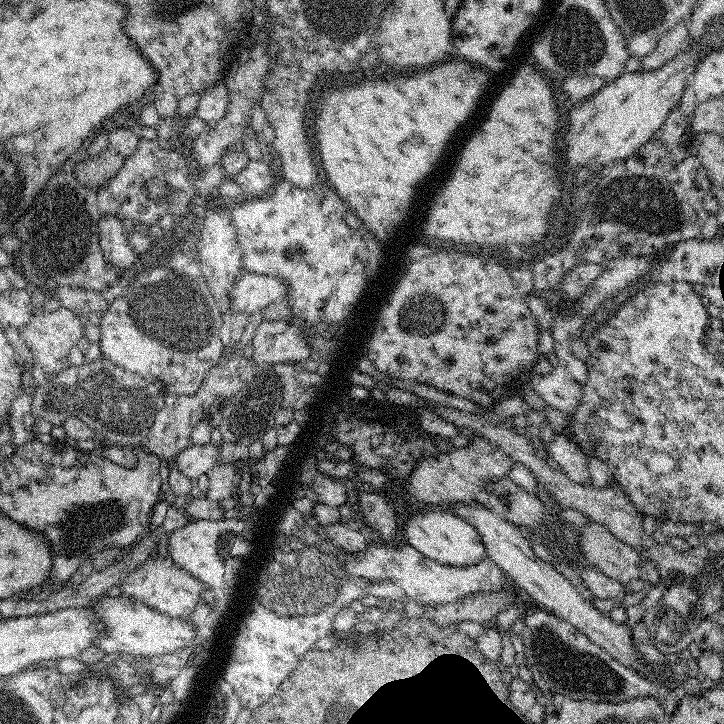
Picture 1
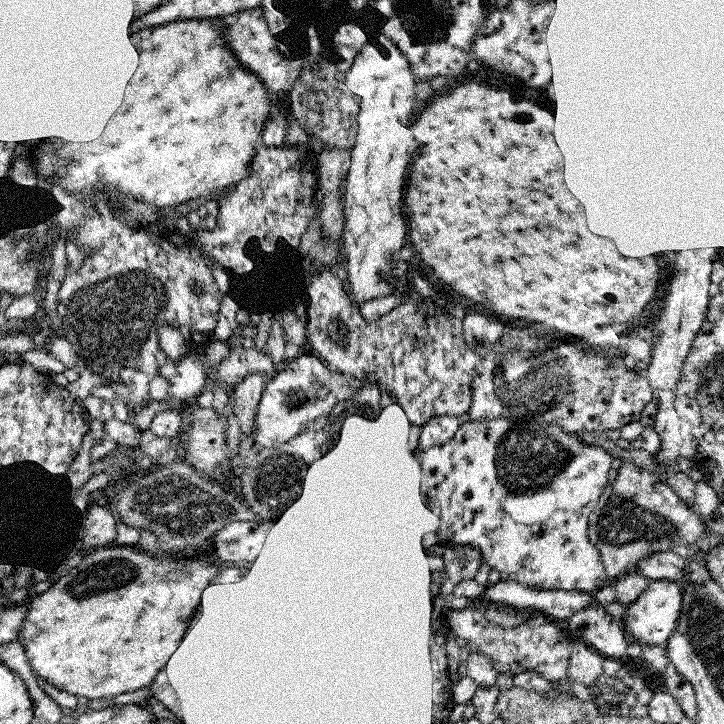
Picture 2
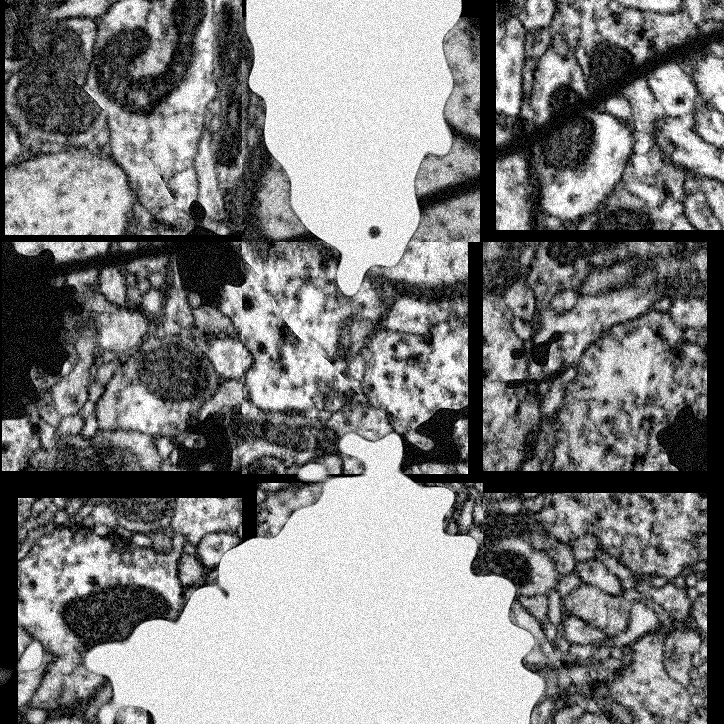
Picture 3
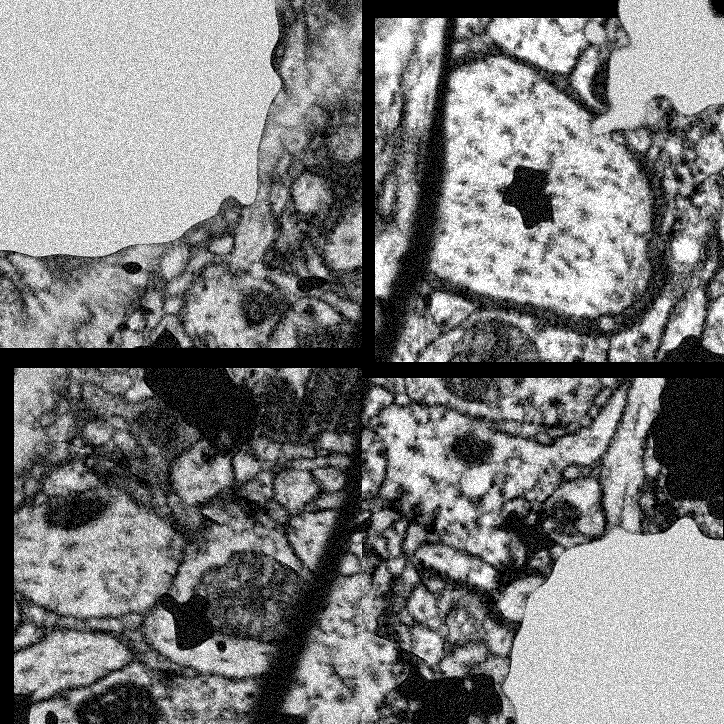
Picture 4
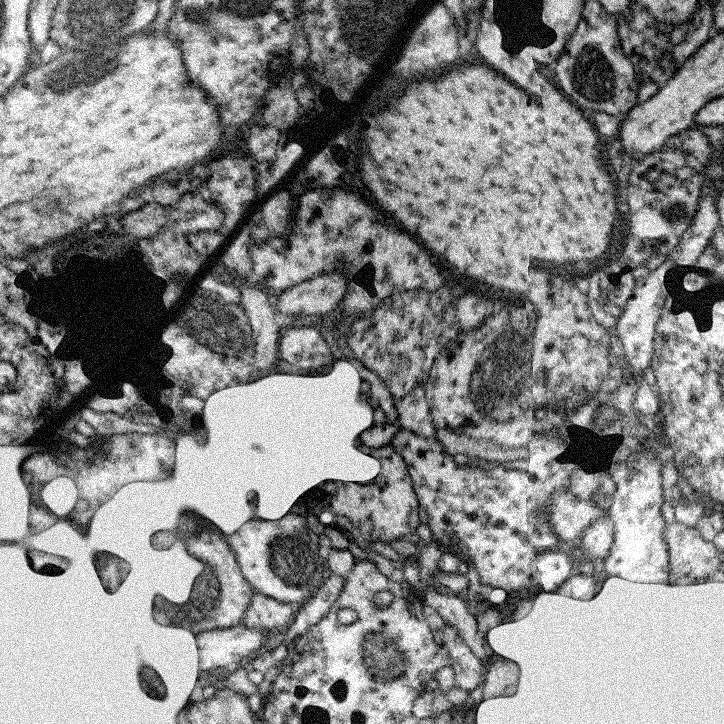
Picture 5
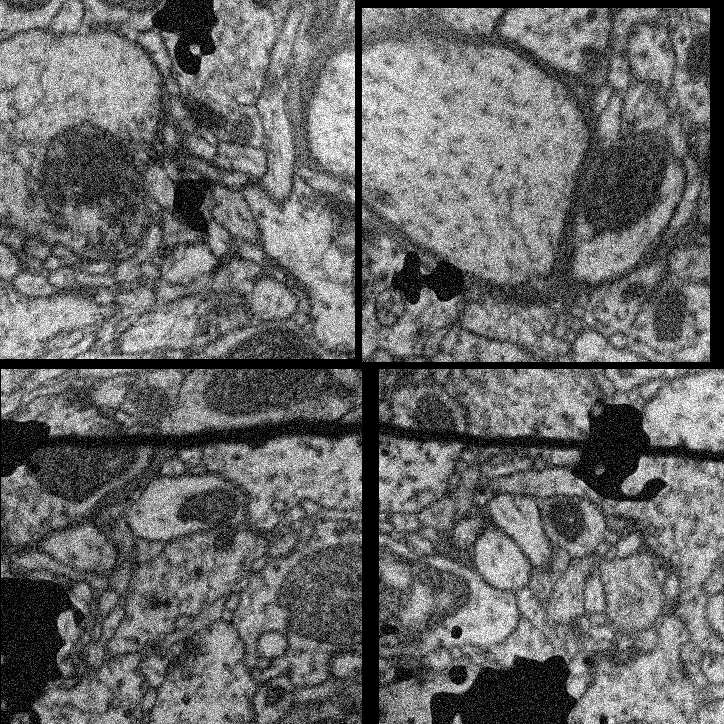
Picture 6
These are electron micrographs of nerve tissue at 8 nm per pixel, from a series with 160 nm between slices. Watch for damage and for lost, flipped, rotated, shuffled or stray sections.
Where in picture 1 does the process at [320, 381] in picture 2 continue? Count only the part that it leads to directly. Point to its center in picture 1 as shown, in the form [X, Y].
[167, 331]

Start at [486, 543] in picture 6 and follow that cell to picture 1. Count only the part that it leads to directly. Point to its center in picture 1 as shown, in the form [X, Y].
[445, 538]

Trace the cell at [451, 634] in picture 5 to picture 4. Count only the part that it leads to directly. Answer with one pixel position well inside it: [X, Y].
[430, 646]

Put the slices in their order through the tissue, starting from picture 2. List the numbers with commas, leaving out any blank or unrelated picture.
2, 4, 5, 1, 3, 6

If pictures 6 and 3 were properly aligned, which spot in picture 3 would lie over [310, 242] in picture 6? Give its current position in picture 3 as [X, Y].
[241, 298]

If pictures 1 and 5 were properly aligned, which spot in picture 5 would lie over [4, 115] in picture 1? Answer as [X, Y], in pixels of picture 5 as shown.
[31, 178]

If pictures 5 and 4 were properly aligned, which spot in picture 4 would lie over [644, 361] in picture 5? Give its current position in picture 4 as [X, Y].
[627, 397]

